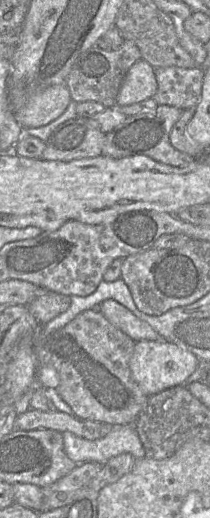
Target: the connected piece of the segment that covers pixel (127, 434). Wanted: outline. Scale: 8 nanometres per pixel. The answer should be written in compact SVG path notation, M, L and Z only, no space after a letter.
M135 423L114 425L110 432L96 440L88 440L71 432L63 432L64 451L77 465L86 462L106 463L120 454L131 454L142 459L145 449L135 429Z

